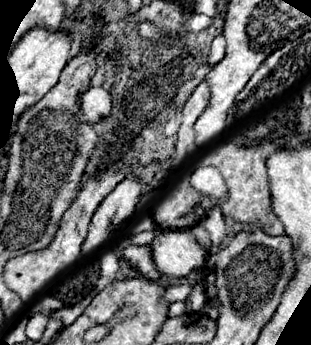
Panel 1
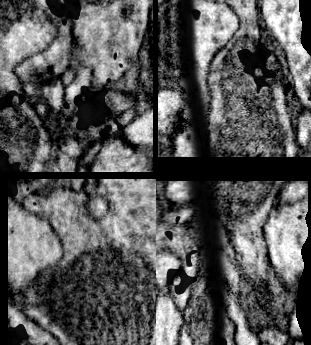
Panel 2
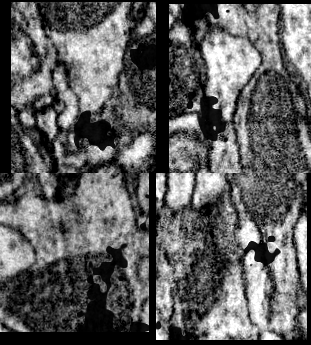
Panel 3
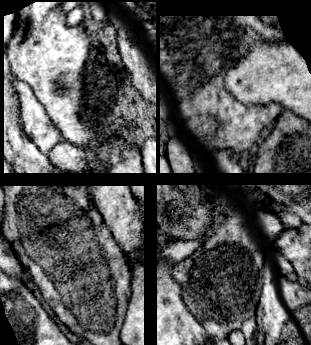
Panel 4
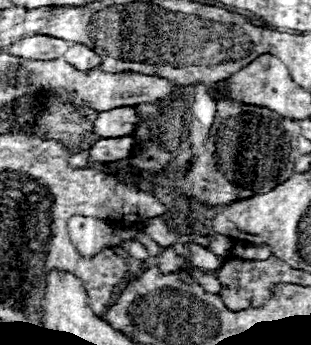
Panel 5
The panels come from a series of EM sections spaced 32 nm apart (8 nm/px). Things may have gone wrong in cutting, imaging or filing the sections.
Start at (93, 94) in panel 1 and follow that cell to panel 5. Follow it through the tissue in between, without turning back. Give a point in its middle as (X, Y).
(82, 57)

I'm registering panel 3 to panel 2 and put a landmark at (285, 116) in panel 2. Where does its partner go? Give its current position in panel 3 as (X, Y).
(307, 150)

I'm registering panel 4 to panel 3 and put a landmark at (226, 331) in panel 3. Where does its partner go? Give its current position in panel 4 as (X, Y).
(48, 61)

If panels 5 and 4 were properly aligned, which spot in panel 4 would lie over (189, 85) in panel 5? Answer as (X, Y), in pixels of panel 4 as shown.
(127, 252)

